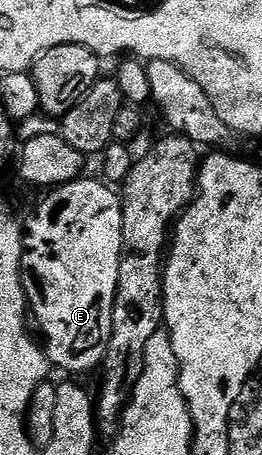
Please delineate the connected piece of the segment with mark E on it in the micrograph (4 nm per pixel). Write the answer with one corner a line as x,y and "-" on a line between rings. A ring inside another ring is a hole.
80,177
63,186
48,190
39,208
25,223
21,281
27,294
30,314
43,330
47,361
52,368
72,371
79,377
82,371
100,366
107,352
113,329
113,301
117,293
117,277
123,260
123,200
118,190
98,178

